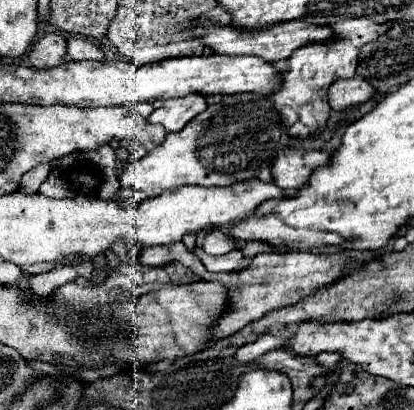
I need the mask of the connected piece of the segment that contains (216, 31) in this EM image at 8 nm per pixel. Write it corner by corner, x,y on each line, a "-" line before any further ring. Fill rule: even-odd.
292,20
286,24
276,24
270,26
266,30
260,32
236,32
230,26
192,26
190,28
190,36
198,38
200,42
204,42
208,48
212,48
218,54
252,54
252,56
260,56
264,60
270,60
272,64
276,64
278,70
286,72
288,66
288,58
302,46
306,44
330,44
334,40
334,32
330,30
328,24
318,24
318,22
306,22
306,20

